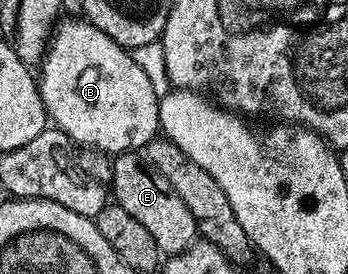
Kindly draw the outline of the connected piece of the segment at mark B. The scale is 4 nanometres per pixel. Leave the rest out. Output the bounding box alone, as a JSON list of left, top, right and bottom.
[36,16,160,156]

